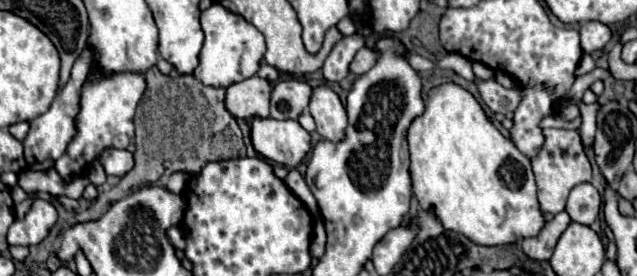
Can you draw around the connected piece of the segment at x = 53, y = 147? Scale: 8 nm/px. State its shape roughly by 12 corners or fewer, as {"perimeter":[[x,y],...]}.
{"perimeter":[[90,50],[50,110],[30,122],[24,158],[48,170],[74,138],[80,86],[92,70]]}

